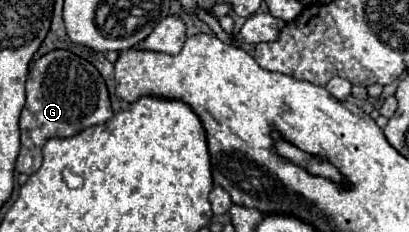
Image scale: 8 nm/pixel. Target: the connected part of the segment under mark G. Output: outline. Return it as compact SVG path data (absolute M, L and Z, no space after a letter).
M52 50L38 58L26 80L26 106L20 116L22 148L16 172L34 174L42 164L42 146L50 138L70 138L82 128L104 124L114 116L108 88L100 72L84 58L68 50Z

